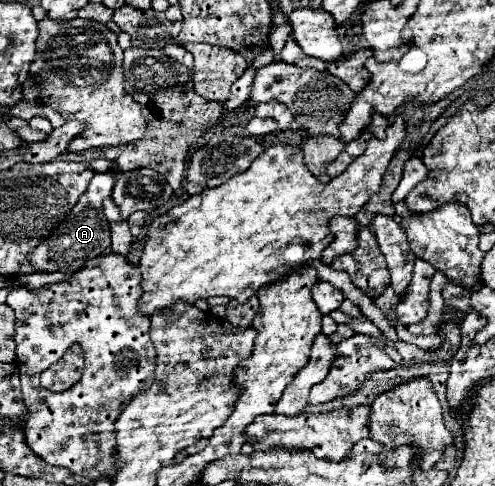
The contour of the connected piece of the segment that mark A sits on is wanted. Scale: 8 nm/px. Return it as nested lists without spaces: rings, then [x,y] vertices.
[[[112,172],[94,174],[94,178],[88,184],[88,190],[84,192],[84,196],[80,196],[80,200],[64,218],[64,222],[48,236],[46,242],[40,242],[38,248],[34,248],[28,254],[28,262],[36,268],[36,272],[74,274],[82,268],[84,262],[104,254],[110,248],[110,224],[102,212],[102,200],[110,196],[112,184],[116,182],[114,178],[116,176],[112,176]]]

